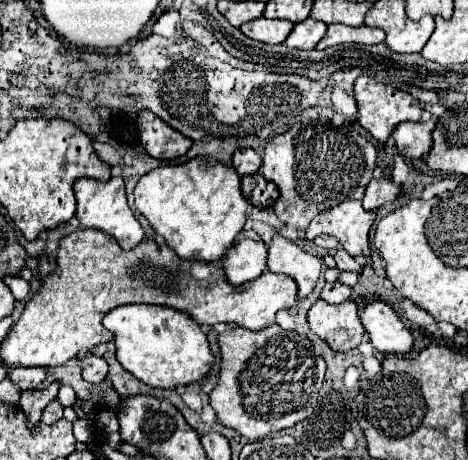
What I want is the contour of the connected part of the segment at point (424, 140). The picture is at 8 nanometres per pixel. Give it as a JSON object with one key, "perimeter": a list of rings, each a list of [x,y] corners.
{"perimeter":[[[431,118],[427,122],[401,122],[393,138],[397,142],[397,150],[405,158],[423,158],[429,152],[431,144],[431,132],[435,130],[437,118]]]}

